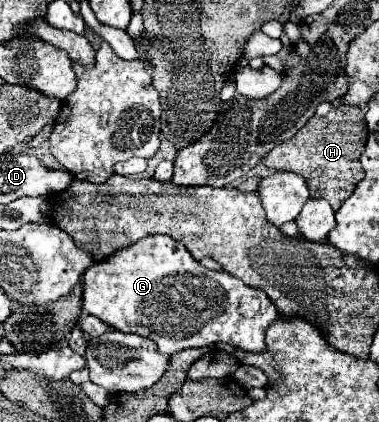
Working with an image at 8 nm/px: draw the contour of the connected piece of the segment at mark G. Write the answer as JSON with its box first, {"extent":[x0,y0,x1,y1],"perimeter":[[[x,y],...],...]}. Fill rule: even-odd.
{"extent":[83,235,279,355],"perimeter":[[[167,235],[145,237],[115,251],[103,261],[93,263],[83,275],[83,309],[117,331],[149,337],[163,355],[211,343],[229,343],[251,353],[261,353],[265,351],[265,329],[279,317],[265,291],[241,283],[241,279],[229,275],[227,271],[205,269],[191,257],[183,243]]]}

